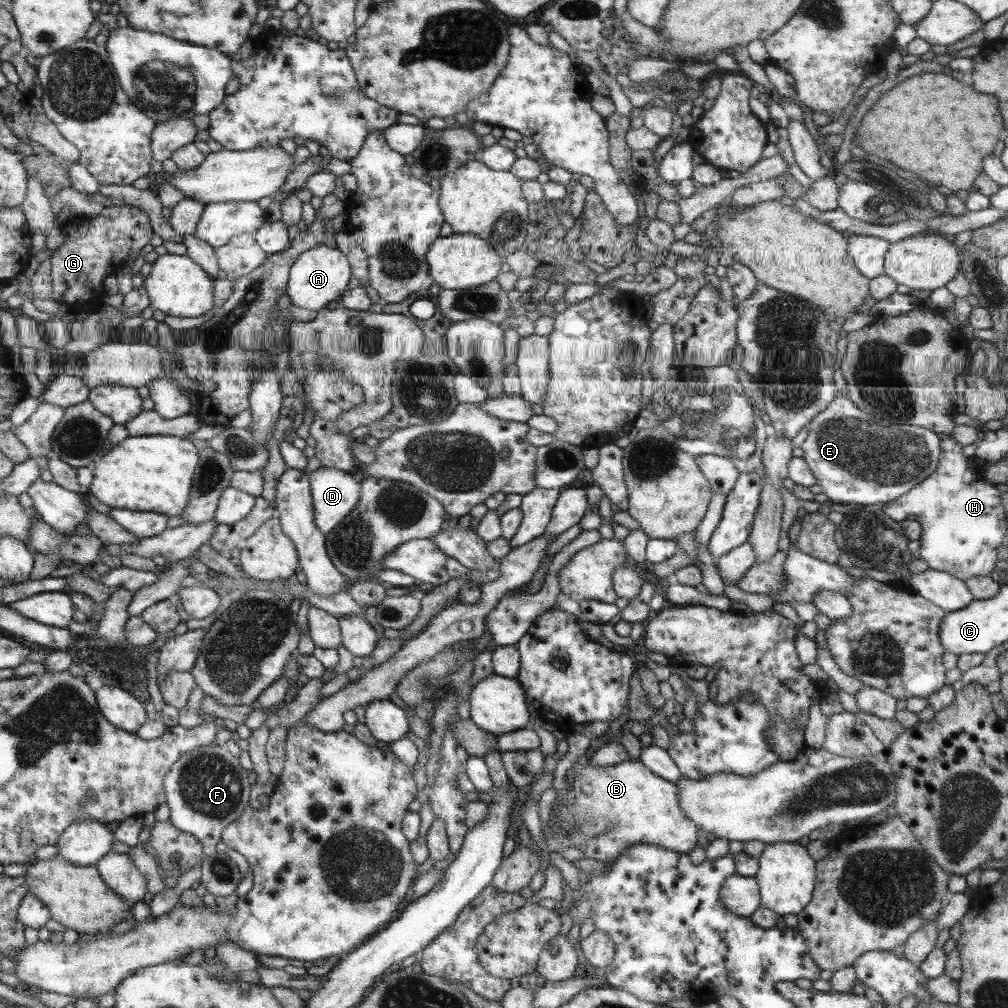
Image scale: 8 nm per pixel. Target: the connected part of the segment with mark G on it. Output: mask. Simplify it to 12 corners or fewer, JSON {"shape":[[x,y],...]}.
{"shape":[[105,207],[61,225],[53,296],[75,313],[107,304],[154,234],[149,214]]}

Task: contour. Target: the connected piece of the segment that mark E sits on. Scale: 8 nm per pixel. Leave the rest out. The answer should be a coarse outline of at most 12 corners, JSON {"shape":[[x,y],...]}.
{"shape":[[839,391],[801,458],[830,504],[929,481],[941,438]]}

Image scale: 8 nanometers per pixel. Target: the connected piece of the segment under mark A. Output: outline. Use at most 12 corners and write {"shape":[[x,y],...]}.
{"shape":[[324,243],[290,266],[290,303],[318,311],[351,278],[347,257]]}

